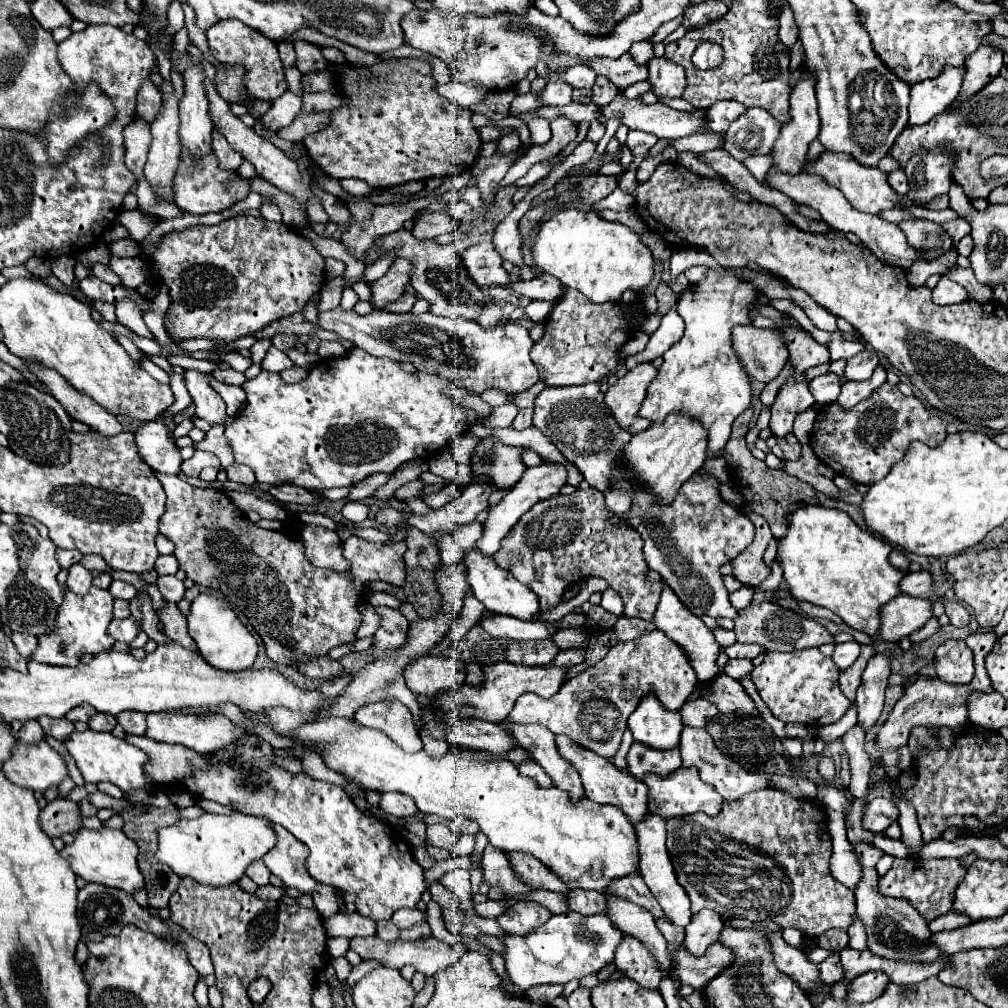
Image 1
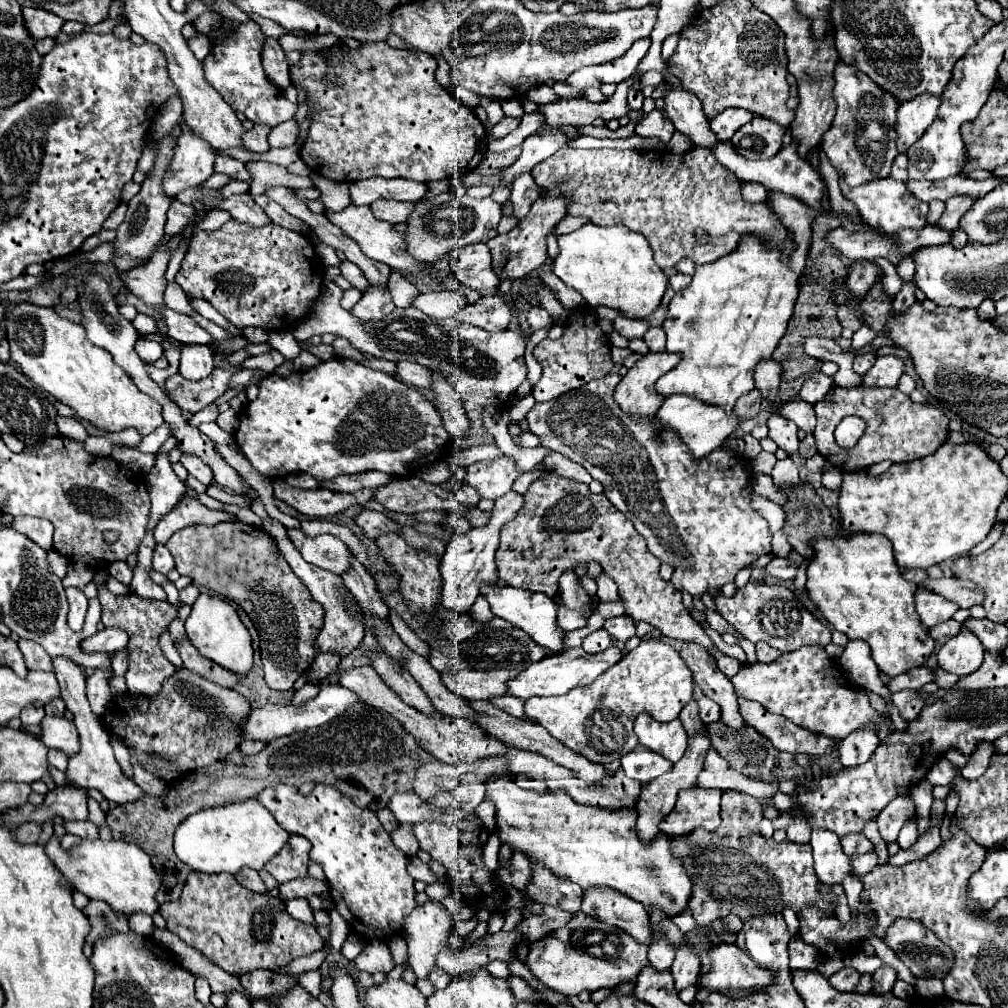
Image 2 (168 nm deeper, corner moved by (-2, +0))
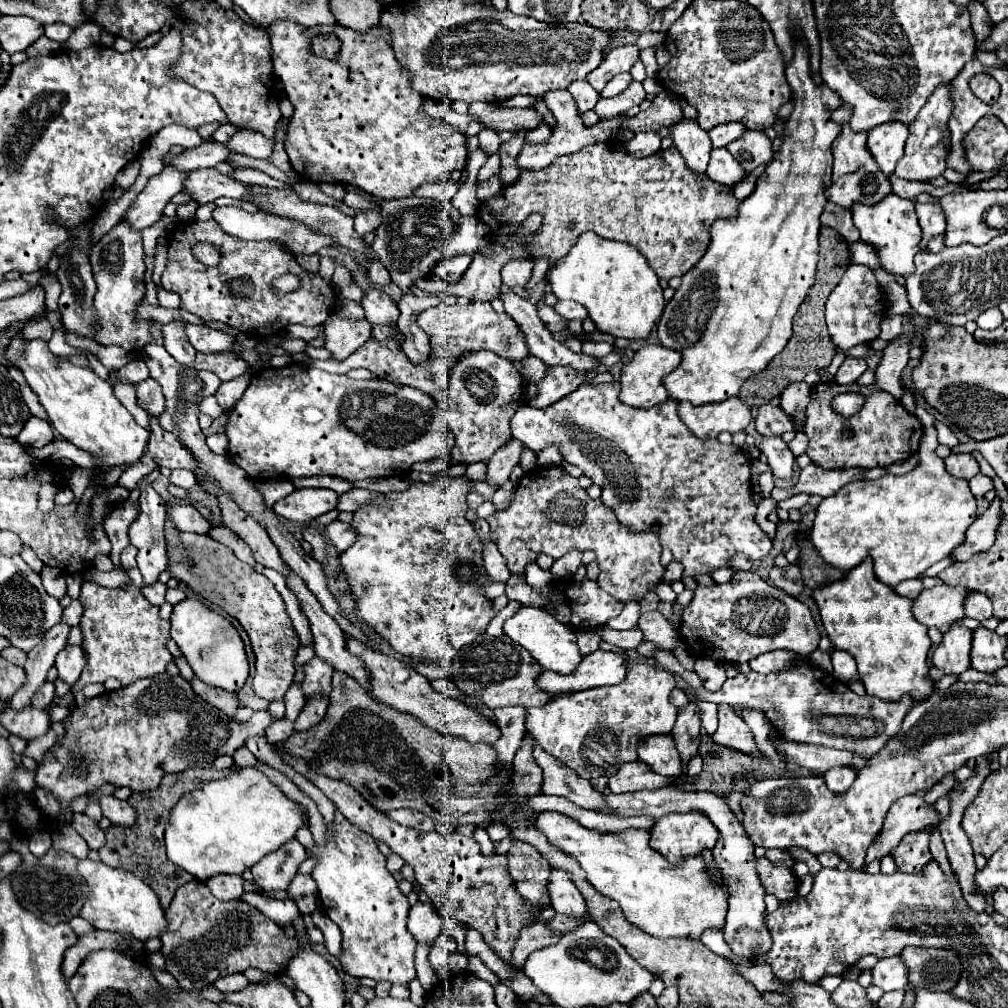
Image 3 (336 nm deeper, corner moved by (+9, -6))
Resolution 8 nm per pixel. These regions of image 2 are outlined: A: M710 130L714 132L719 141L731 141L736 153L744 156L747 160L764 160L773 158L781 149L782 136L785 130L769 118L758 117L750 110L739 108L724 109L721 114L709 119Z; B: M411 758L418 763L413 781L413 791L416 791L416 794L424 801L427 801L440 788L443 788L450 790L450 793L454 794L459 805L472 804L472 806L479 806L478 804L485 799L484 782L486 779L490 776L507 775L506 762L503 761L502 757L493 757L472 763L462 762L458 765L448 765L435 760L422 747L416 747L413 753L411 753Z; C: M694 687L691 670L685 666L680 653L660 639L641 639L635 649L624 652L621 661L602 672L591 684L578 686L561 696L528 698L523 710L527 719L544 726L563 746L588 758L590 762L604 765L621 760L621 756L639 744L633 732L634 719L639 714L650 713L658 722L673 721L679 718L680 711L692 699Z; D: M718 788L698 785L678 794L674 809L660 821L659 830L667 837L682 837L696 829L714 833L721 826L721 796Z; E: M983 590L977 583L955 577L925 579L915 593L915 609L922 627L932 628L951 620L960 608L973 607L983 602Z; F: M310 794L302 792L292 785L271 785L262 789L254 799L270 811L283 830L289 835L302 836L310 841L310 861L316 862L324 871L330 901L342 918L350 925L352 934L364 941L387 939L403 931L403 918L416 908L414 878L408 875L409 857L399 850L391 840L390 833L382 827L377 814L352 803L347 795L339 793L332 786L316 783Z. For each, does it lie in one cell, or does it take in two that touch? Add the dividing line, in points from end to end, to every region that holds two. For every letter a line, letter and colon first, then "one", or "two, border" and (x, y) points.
A: two, border (755, 115), (731, 136), (731, 140)
B: one
C: one
D: one
E: two, border (919, 586), (930, 589), (952, 600), (959, 607)
F: one

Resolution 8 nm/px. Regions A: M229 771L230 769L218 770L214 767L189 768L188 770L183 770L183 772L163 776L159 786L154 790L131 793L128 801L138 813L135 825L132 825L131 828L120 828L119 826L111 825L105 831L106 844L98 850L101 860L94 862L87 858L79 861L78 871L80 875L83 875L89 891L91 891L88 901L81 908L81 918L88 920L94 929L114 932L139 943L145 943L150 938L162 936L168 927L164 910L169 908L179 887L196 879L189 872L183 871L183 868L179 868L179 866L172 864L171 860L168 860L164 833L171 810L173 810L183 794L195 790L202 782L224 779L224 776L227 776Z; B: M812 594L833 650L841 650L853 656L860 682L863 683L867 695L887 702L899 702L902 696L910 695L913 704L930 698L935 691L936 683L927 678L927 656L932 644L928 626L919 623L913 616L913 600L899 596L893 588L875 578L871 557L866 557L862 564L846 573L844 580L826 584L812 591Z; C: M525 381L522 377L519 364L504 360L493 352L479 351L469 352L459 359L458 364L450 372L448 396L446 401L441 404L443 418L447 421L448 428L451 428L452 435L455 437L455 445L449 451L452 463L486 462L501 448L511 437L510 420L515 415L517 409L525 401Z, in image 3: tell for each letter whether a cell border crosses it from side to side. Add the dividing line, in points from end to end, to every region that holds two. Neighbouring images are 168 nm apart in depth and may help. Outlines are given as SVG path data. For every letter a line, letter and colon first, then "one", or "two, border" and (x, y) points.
A: two, border (100, 861), (140, 877), (158, 897), (163, 910)
B: one
C: one

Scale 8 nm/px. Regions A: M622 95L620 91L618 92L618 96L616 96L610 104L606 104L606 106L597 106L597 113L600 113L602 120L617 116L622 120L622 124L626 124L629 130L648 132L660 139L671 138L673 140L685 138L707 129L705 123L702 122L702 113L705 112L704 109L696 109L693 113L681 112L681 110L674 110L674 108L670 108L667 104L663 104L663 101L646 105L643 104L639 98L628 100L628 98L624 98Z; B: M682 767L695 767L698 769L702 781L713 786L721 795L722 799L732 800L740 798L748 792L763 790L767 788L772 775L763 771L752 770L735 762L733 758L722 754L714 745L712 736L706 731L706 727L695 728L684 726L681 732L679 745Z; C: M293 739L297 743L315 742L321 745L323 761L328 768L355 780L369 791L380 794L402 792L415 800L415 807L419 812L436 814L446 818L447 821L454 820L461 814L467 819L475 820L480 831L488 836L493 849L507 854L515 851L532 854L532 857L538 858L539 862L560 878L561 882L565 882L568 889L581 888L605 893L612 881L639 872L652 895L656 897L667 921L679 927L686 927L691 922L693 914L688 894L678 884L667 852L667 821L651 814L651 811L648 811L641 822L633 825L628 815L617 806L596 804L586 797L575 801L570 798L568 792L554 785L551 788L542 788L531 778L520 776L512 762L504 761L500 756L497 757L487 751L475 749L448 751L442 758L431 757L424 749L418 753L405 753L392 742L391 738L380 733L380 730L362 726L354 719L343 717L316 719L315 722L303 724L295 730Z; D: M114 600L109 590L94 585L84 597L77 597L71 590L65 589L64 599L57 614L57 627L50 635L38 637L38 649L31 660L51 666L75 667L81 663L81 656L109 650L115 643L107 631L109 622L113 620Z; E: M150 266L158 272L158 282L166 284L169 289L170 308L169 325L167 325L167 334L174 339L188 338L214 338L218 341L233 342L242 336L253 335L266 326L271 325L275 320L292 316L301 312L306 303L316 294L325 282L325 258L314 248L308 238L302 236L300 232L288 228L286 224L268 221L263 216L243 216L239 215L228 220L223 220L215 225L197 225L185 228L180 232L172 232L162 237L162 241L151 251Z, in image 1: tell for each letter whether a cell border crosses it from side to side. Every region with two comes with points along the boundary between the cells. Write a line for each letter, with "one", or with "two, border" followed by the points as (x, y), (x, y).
A: one
B: one
C: two, border (634, 825), (634, 835), (638, 846), (639, 871)
D: one
E: one

